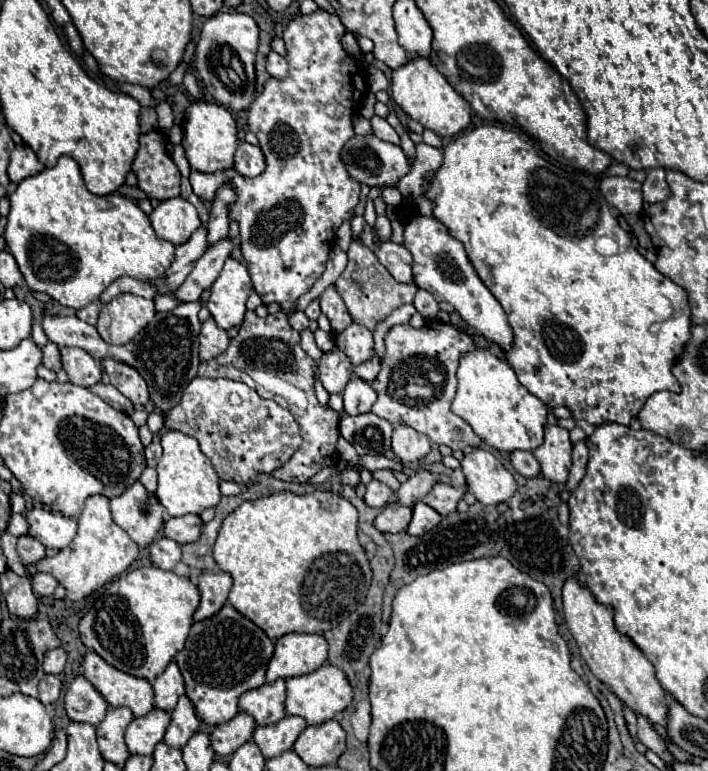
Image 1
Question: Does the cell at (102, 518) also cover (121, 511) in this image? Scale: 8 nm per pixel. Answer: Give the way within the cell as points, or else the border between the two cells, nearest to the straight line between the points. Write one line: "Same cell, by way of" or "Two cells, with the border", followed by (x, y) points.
Two cells, with the border (111, 500), (110, 511), (112, 512), (114, 523), (124, 529), (141, 550)

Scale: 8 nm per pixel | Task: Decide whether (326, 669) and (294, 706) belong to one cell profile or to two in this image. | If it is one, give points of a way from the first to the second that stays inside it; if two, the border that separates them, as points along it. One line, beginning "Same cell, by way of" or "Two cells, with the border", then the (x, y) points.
Same cell, by way of (291, 699)

